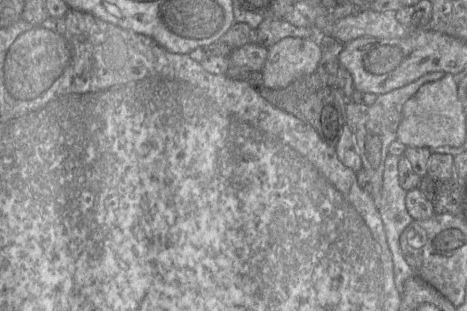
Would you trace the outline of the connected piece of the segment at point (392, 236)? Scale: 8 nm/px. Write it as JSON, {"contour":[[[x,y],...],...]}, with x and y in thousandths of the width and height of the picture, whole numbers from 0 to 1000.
{"contour":[[[831,498],[824,518],[818,598],[809,624],[794,627],[816,691],[846,868],[846,910],[859,945],[863,913],[887,887],[857,791],[857,756],[887,711],[869,669],[869,624],[854,588],[852,521],[857,505]]]}

